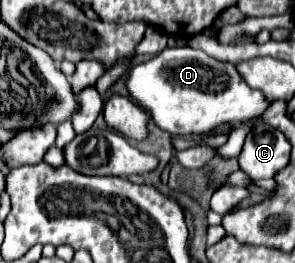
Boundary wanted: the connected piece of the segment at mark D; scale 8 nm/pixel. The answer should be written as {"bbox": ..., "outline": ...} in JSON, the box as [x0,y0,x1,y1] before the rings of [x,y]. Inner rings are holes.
{"bbox":[124,46,268,136],"outline":[[[192,46],[164,48],[158,56],[132,66],[124,84],[130,98],[152,114],[158,128],[172,136],[208,134],[222,122],[236,124],[258,118],[268,108],[260,90],[250,88],[234,64],[216,60]]]}

